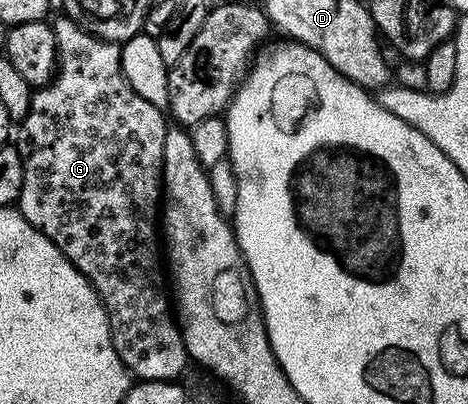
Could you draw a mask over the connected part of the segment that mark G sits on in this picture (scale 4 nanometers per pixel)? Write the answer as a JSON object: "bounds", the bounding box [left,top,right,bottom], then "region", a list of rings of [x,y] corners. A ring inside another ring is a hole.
{"bounds":[19,17,191,383],"region":[[[58,17],[51,26],[57,42],[57,73],[50,83],[34,90],[31,109],[19,123],[25,142],[19,147],[23,161],[19,210],[87,277],[105,307],[115,353],[119,353],[130,376],[141,381],[172,383],[182,378],[180,375],[191,360],[171,306],[159,242],[166,112],[131,89],[123,73],[118,44],[87,33],[73,19]]]}

